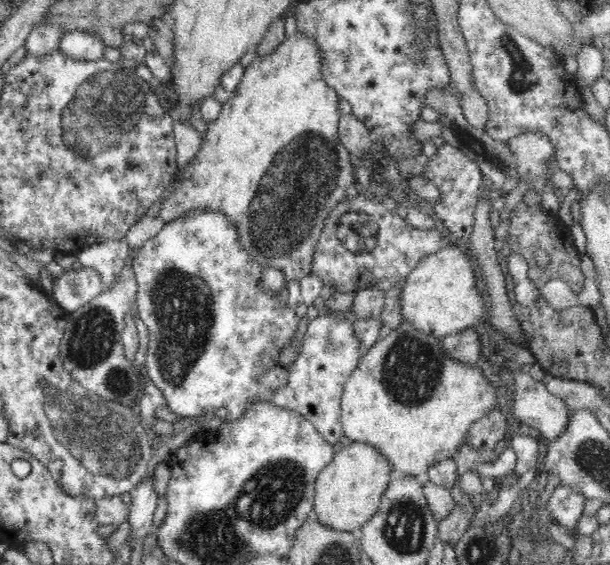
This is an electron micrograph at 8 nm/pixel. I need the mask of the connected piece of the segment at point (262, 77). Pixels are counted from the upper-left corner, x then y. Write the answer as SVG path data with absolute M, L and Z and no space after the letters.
M296 33L284 39L278 48L266 58L258 58L253 60L250 66L245 68L244 76L237 86L237 89L231 94L230 98L221 106L219 118L208 124L208 132L206 132L205 140L202 140L200 150L184 171L184 178L180 184L177 184L173 193L166 198L161 204L159 216L164 220L164 224L172 222L175 218L183 215L186 211L192 209L210 209L210 211L222 211L226 213L226 217L230 217L240 233L240 243L242 248L248 251L248 255L256 260L263 268L278 268L285 273L286 286L290 280L300 280L302 277L311 275L314 262L314 250L318 244L318 238L324 230L324 222L330 214L330 210L344 200L346 189L353 182L360 180L352 171L353 167L350 163L350 150L342 144L339 136L340 116L340 95L336 89L328 86L322 77L323 58L321 58L321 49L318 41L309 36Z

